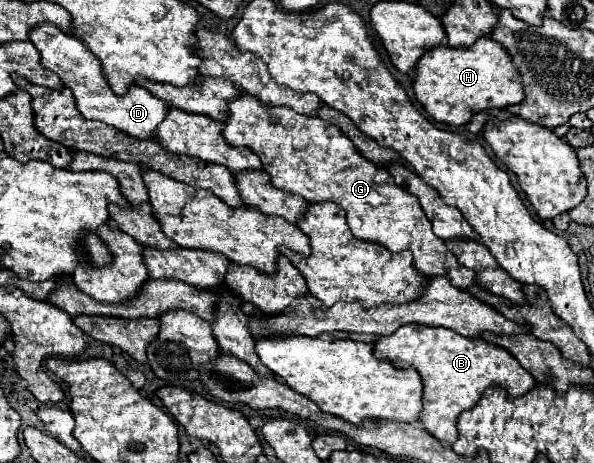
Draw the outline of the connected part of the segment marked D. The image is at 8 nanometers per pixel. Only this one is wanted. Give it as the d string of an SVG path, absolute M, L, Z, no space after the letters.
M44 23L34 27L30 33L30 41L40 51L44 67L54 71L62 79L62 83L72 89L76 97L76 107L86 119L102 121L136 139L156 139L156 129L168 115L170 105L152 97L152 93L148 93L144 87L138 87L138 85L132 85L124 97L118 97L116 93L112 93L108 81L102 77L102 65L98 57L90 53L90 49L86 49L86 45L78 37L62 33L56 25Z

